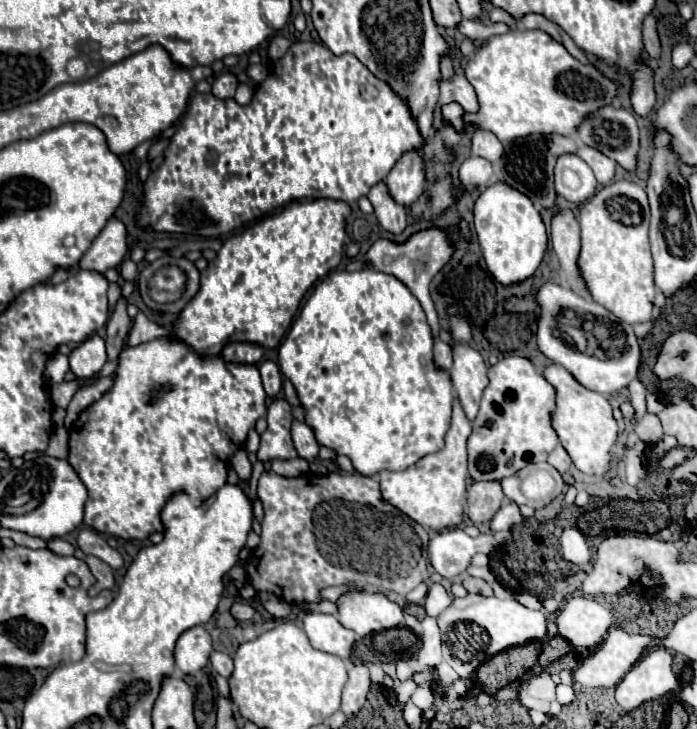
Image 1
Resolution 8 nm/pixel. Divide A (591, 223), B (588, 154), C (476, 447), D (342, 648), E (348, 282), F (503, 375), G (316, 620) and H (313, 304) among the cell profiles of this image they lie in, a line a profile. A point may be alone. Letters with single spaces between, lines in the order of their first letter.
A
B
C F
D G
E H

